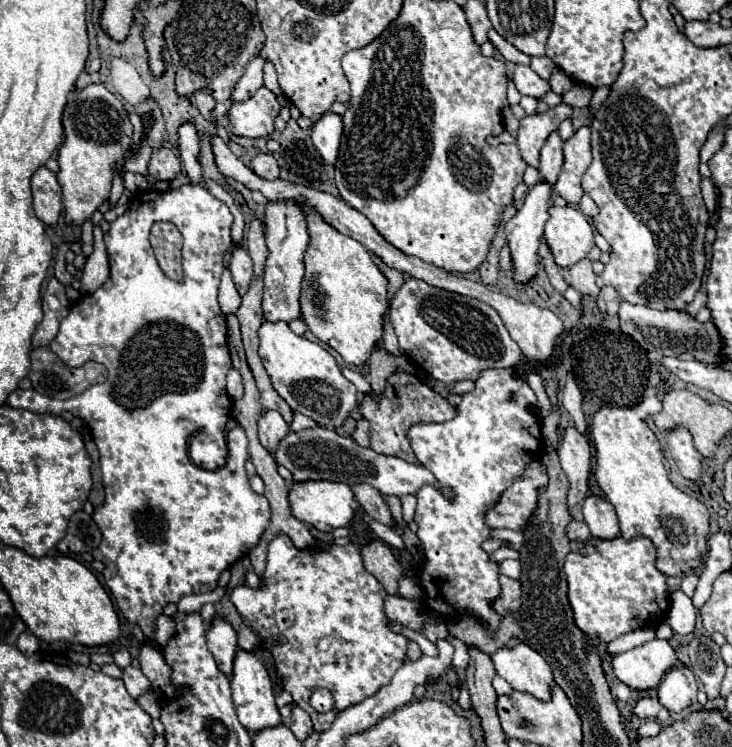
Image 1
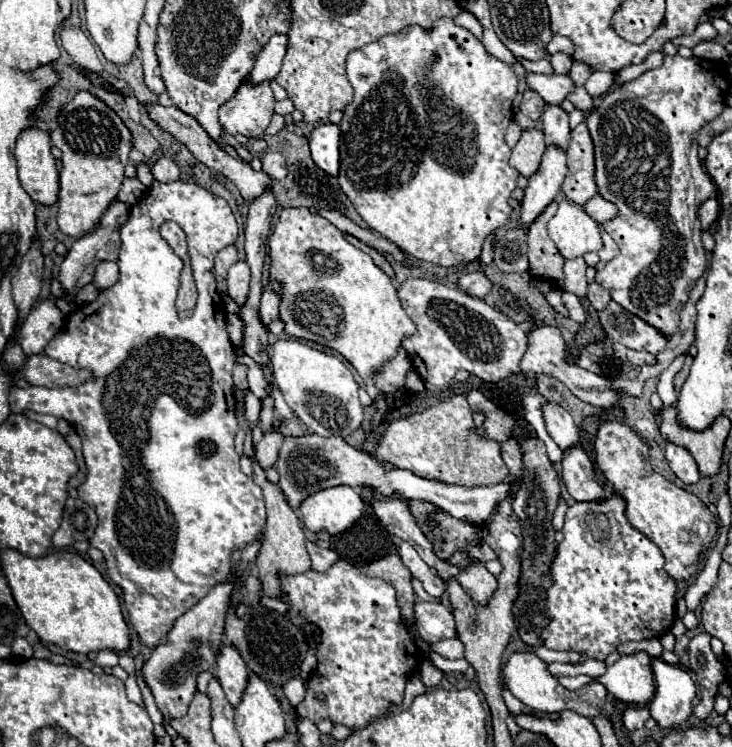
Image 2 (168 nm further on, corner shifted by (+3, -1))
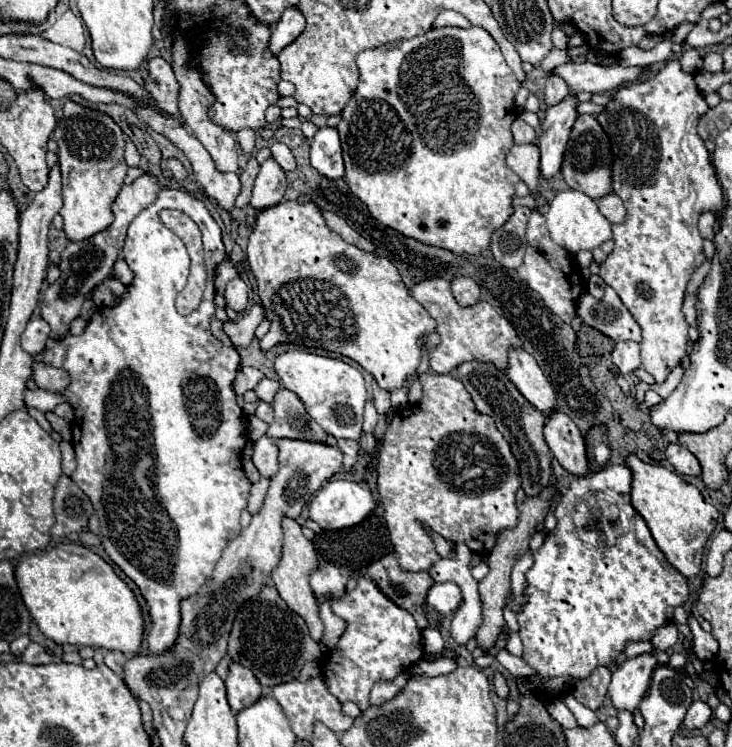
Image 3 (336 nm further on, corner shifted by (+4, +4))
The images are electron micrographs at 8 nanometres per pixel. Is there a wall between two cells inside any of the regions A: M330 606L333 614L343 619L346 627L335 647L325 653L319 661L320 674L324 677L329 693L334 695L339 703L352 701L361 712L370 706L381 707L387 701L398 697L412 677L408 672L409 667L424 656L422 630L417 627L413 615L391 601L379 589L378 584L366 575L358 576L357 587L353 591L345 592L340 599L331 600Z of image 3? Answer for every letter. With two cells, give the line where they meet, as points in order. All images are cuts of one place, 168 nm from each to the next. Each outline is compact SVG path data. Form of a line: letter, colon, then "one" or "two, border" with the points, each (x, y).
A: two, border (407, 671), (402, 671), (389, 681), (378, 681), (369, 692), (370, 705)

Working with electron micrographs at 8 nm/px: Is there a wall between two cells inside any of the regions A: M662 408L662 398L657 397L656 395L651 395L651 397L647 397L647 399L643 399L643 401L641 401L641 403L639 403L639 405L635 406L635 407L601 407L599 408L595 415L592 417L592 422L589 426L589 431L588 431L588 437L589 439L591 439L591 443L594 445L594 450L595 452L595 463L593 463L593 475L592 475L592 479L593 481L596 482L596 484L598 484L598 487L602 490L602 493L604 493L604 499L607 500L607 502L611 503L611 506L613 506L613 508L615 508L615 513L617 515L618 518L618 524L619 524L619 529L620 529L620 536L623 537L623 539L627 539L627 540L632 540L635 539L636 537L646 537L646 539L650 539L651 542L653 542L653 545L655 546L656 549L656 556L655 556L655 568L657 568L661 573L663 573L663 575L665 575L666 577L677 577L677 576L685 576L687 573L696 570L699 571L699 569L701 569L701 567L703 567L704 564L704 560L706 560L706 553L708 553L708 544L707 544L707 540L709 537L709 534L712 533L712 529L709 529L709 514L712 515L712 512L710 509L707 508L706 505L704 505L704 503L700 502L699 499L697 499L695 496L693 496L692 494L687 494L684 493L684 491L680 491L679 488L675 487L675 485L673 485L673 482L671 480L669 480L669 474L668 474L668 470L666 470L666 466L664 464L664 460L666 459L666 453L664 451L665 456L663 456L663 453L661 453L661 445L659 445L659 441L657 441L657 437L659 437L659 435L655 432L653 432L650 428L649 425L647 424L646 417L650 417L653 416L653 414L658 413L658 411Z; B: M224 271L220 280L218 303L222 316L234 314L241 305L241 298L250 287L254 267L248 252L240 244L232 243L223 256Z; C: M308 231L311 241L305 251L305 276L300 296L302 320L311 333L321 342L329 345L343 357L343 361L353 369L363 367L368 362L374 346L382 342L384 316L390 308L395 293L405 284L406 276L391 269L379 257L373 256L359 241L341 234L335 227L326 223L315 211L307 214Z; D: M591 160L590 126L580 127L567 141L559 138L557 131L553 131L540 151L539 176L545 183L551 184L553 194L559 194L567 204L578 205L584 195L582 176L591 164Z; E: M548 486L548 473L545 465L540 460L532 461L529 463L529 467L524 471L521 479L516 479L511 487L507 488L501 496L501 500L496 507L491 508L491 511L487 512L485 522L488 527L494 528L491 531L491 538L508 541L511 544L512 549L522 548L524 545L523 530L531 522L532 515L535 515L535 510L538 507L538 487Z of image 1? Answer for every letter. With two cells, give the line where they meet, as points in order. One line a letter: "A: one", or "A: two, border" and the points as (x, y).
A: one
B: two, border (239, 247), (229, 259), (229, 269), (232, 283), (241, 296)
C: two, border (373, 256), (374, 264), (386, 279), (386, 298), (389, 302)
D: two, border (564, 141), (561, 147), (562, 164), (553, 186)
E: two, border (494, 529), (496, 527), (503, 527), (521, 532)

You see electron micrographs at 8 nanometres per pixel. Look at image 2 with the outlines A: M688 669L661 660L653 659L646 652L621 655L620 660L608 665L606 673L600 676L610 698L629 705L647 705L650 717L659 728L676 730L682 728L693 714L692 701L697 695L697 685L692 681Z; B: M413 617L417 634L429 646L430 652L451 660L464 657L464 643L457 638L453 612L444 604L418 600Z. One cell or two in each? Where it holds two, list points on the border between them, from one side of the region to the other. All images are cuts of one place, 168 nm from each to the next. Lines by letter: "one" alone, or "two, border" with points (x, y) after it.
A: two, border (653, 659), (651, 662), (651, 672), (655, 687), (654, 693), (647, 704)
B: two, border (456, 637), (444, 638), (429, 646)

